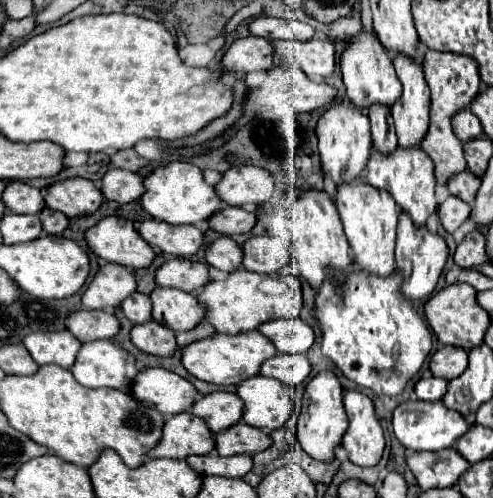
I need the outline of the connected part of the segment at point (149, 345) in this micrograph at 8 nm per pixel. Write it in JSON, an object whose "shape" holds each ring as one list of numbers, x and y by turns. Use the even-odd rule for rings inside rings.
{"shape":[[147,322,147,324,137,324,131,330,131,342,153,356,173,356,177,350,175,342,175,332,169,330,167,326,161,326,159,322]]}

